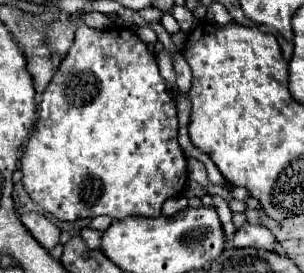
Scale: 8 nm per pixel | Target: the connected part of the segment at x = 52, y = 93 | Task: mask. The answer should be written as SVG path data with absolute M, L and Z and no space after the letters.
M80 24L78 30L76 30L76 38L74 38L74 44L72 44L68 56L64 56L64 60L58 66L58 72L54 74L52 82L48 84L48 88L42 94L38 122L36 122L36 128L30 134L28 142L26 142L24 156L20 160L22 184L24 184L24 190L30 194L30 198L38 206L42 206L46 212L54 214L58 220L74 222L78 218L94 218L94 216L100 216L100 214L108 214L116 220L122 220L122 218L128 218L128 216L160 216L162 202L182 194L184 184L188 180L188 176L186 176L186 158L184 158L184 154L178 146L176 136L178 136L176 106L170 100L168 90L166 90L166 82L158 72L156 56L146 50L146 44L132 30L128 30L124 26L110 26L106 30L92 30L86 24Z

